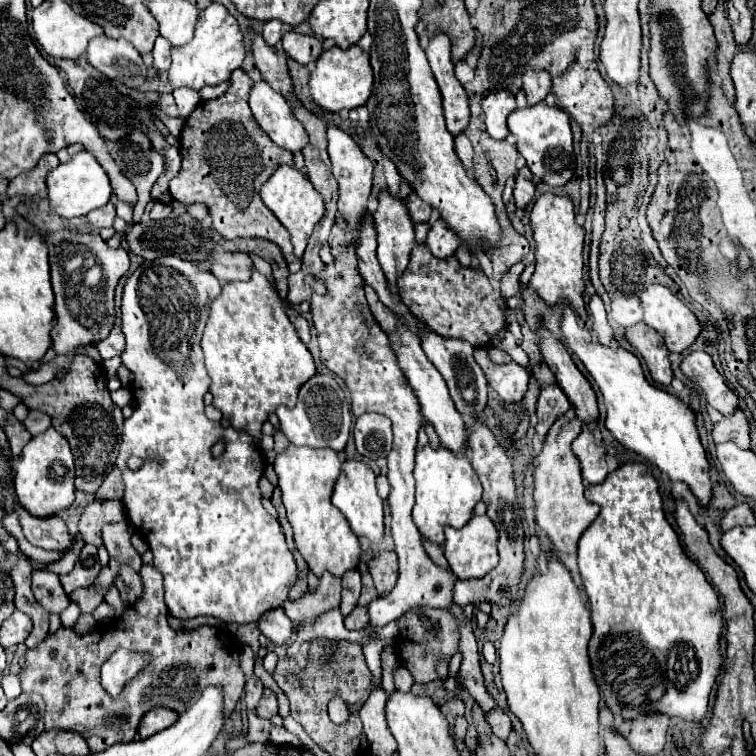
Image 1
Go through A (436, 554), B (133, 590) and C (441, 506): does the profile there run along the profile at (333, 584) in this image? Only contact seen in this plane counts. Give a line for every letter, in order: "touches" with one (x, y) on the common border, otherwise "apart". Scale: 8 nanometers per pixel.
A: apart
B: apart
C: apart

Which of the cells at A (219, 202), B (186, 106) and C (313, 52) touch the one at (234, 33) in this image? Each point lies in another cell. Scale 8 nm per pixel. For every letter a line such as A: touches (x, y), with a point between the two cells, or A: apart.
A: touches (233, 71)
B: touches (187, 87)
C: apart

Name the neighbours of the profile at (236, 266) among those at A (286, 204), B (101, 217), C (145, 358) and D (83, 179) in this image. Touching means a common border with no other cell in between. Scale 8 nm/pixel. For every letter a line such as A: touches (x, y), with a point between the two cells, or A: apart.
A: apart
B: apart
C: touches (216, 277)
D: apart

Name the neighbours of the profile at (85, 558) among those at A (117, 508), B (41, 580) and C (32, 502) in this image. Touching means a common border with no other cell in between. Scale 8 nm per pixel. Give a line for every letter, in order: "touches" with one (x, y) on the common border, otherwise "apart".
A: touches (91, 544)
B: touches (62, 585)
C: apart

